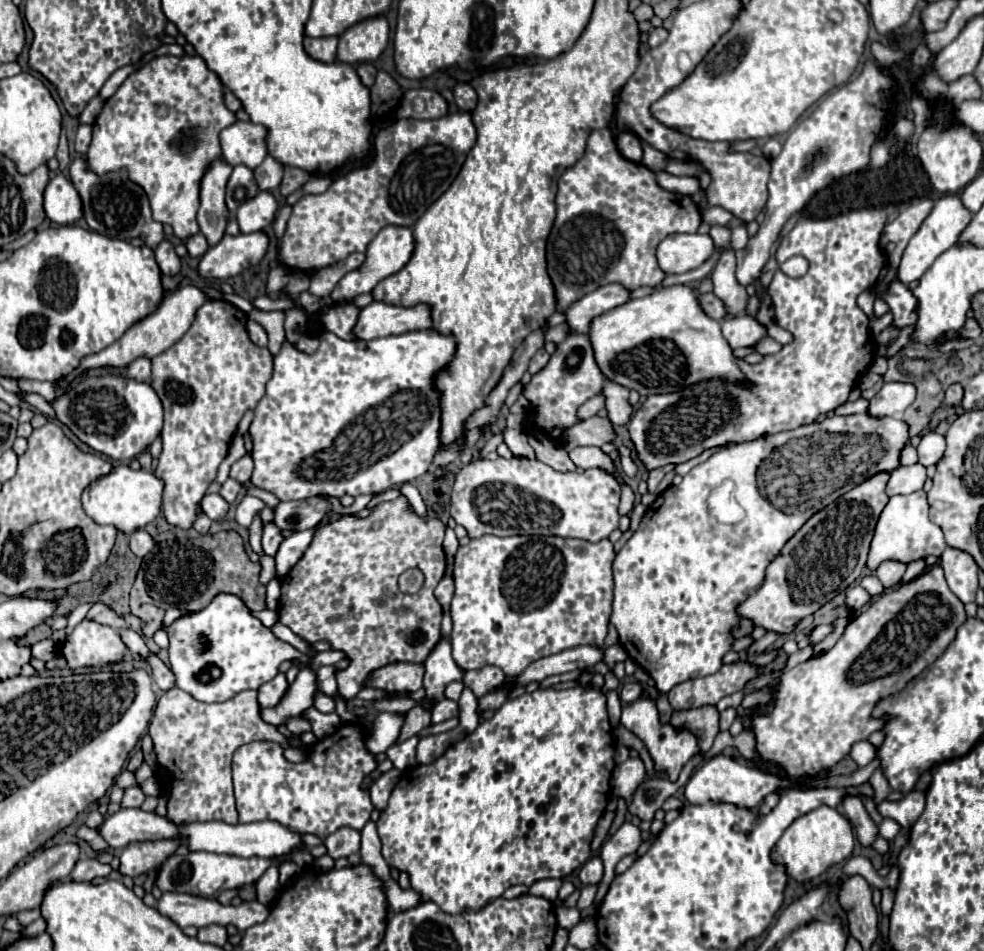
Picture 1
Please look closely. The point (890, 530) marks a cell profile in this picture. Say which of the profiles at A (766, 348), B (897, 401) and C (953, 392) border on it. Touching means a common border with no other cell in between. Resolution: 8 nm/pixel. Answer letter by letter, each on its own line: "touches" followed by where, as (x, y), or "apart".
A: apart
B: apart
C: apart

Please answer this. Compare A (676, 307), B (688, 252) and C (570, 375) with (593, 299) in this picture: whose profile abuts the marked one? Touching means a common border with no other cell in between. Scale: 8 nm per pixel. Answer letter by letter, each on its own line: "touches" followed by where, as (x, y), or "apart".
A: touches (605, 312)
B: apart
C: touches (578, 333)

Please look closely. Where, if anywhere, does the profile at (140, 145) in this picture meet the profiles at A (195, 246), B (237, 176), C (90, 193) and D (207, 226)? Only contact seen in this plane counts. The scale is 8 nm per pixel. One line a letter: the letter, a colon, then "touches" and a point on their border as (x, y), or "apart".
A: touches (191, 235)
B: apart
C: touches (130, 181)
D: touches (199, 193)

